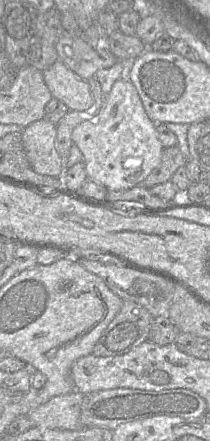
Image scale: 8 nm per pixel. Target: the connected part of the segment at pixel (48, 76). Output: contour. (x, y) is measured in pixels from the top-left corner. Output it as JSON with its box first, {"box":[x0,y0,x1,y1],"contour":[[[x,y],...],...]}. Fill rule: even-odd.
{"box":[43,59,92,111],"contour":[[[59,59],[43,71],[43,76],[52,97],[64,103],[69,111],[86,111],[91,107],[92,95],[87,80],[79,77]]]}

